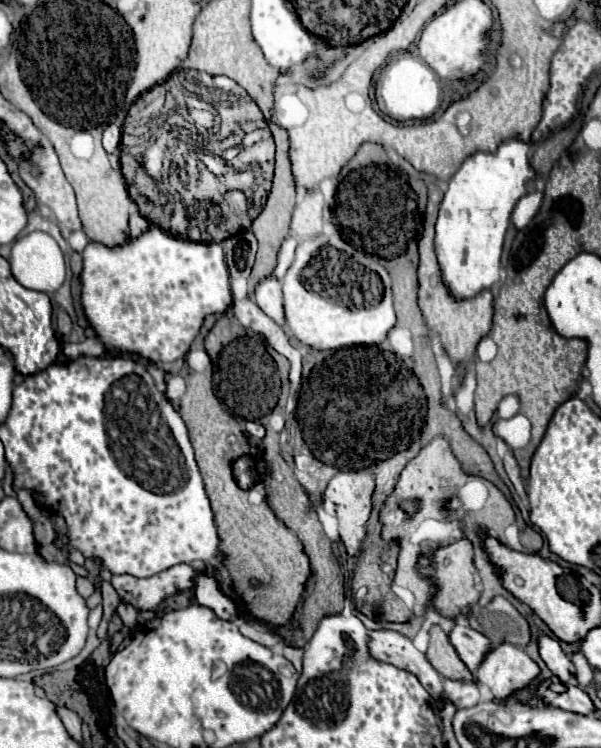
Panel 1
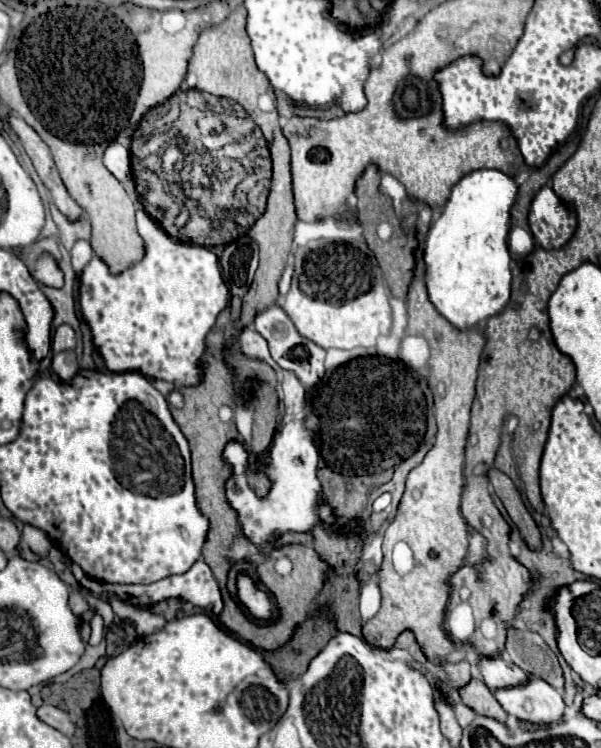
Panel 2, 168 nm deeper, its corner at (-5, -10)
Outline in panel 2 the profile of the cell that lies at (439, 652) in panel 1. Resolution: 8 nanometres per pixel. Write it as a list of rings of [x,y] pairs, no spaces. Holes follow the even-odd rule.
[[[473,678],[469,682],[469,686],[459,690],[459,696],[461,696],[461,702],[467,704],[475,714],[487,716],[487,718],[493,718],[499,722],[507,720],[507,712],[499,706],[499,702],[495,700],[493,692],[485,686],[485,682]]]

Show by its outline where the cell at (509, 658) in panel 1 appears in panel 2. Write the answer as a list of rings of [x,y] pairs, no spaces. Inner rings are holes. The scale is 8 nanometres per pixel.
[[[529,676],[527,686],[495,690],[493,694],[507,714],[523,722],[537,726],[553,726],[563,722],[563,696],[553,686],[547,686],[547,682],[541,678]]]

